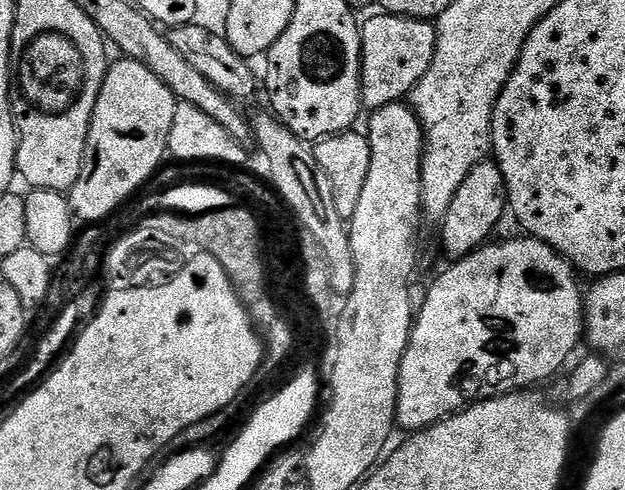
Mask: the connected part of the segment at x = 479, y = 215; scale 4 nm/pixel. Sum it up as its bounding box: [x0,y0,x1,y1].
[441,158,507,262]

